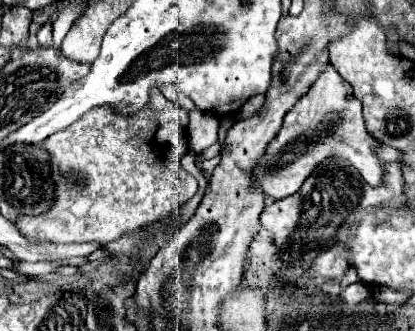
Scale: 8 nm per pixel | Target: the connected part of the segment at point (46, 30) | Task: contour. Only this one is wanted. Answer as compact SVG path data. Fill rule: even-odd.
M44 23L44 25L40 27L40 31L36 33L36 39L38 39L38 43L40 43L42 47L50 47L50 45L52 45L52 25L50 25L50 23Z

